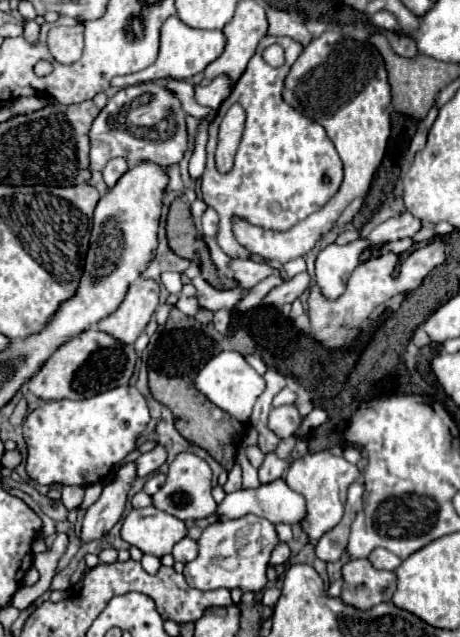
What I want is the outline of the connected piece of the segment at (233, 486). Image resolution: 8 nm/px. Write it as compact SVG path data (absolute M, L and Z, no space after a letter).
M235 464L235 468L229 472L229 478L227 478L227 482L225 482L223 490L229 494L229 492L239 490L239 488L241 488L241 468Z

